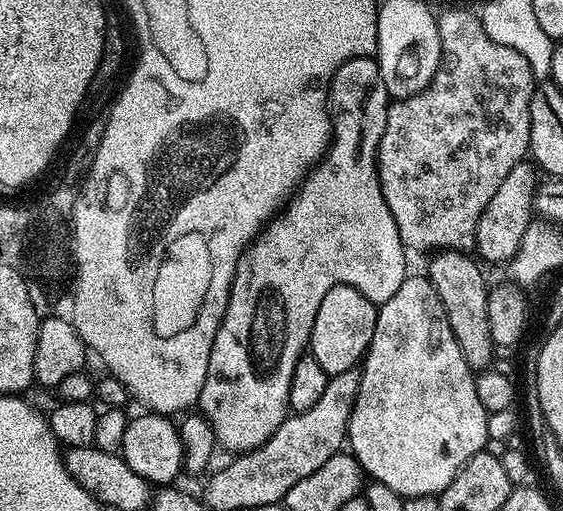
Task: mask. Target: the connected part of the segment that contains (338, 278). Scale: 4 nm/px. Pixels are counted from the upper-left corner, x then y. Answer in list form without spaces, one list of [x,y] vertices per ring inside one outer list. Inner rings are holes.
[[[373,57],[353,58],[339,68],[330,82],[332,141],[322,161],[307,175],[284,212],[272,218],[240,256],[234,283],[230,285],[230,299],[212,344],[208,376],[204,376],[202,395],[197,400],[221,449],[223,446],[233,452],[255,450],[288,417],[292,372],[307,349],[316,308],[320,308],[320,300],[328,296],[333,286],[364,288],[369,302],[381,304],[392,300],[408,277],[408,251],[400,240],[392,212],[388,212],[378,179],[378,145],[380,136],[384,136],[391,101]]]

